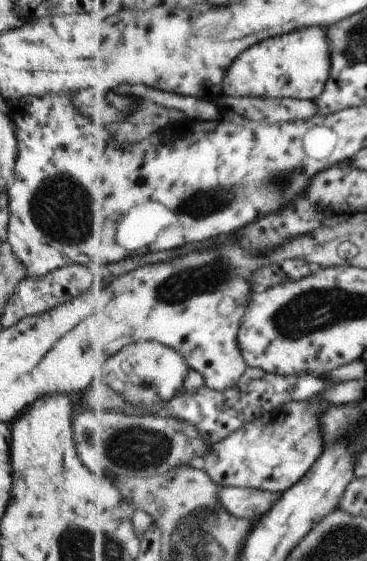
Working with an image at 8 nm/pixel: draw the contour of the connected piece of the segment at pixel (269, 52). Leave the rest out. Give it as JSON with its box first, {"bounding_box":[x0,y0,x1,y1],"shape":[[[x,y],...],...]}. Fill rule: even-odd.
{"bounding_box":[224,25,333,100],"shape":[[[318,25],[257,43],[238,58],[226,78],[224,92],[234,97],[296,98],[317,100],[333,73],[330,27]]]}

